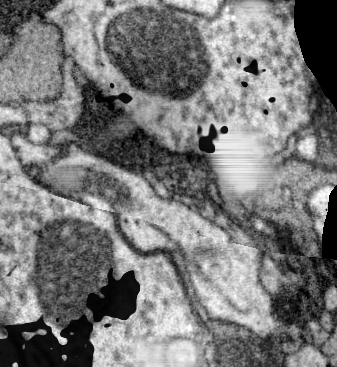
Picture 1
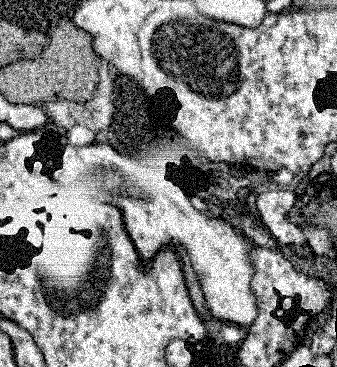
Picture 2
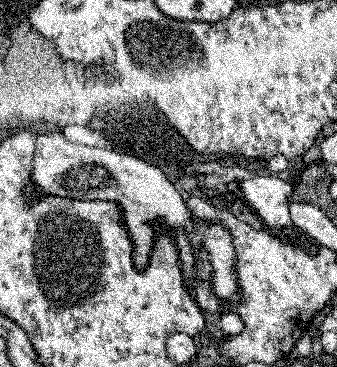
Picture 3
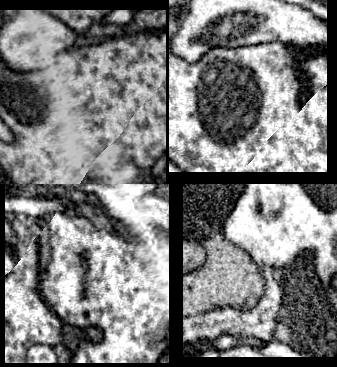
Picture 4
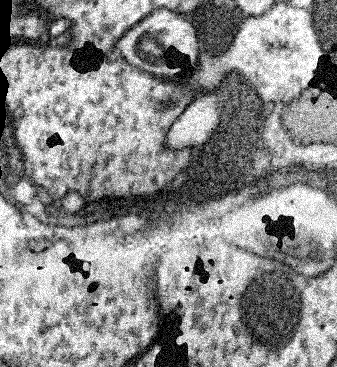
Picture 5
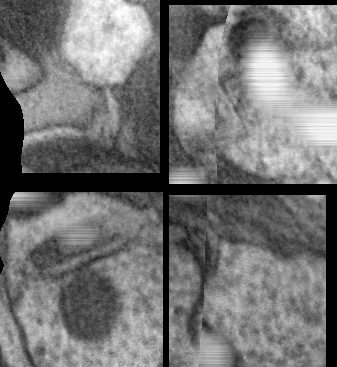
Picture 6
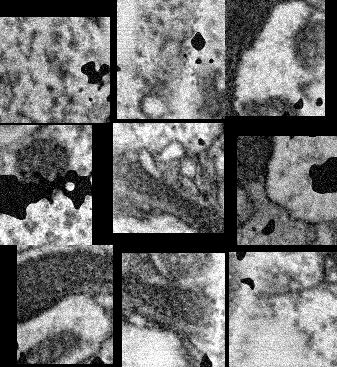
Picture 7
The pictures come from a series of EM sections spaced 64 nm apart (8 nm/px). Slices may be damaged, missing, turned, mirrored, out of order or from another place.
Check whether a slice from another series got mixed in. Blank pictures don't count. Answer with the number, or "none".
none

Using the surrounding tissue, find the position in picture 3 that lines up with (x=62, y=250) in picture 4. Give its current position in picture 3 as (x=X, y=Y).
(x=202, y=240)

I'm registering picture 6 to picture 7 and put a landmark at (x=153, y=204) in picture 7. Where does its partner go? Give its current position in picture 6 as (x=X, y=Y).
(x=284, y=232)

